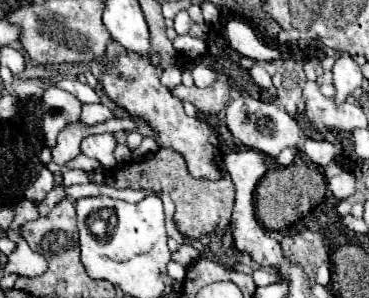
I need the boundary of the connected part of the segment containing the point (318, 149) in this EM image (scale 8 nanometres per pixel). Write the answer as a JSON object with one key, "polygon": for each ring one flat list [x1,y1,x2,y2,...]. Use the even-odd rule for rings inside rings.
{"polygon":[[307,138,305,140,305,146,303,146,303,152,309,156,309,160,313,160,317,166,327,166,331,160,335,160,335,156,339,154,339,150,327,142,327,140,311,140]]}

